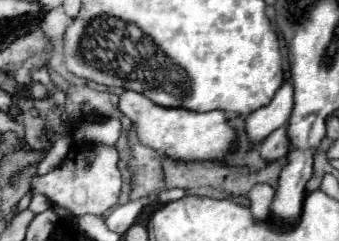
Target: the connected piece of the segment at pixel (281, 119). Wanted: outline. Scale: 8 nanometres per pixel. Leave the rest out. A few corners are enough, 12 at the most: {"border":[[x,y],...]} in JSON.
{"border":[[286,81],[266,107],[246,117],[250,141],[260,143],[288,123],[294,87]]}

